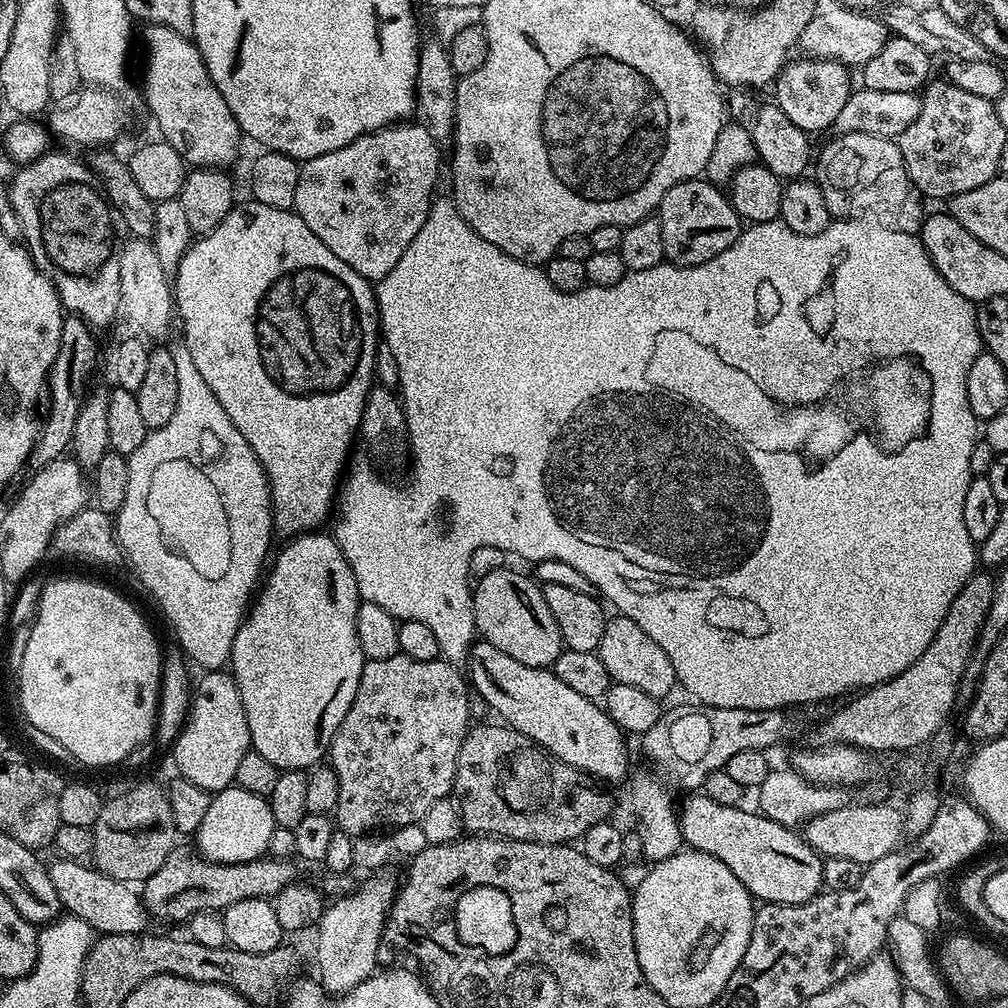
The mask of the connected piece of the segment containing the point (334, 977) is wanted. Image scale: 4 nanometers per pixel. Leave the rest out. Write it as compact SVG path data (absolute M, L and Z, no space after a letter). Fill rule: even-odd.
M384 874L368 880L357 892L325 907L316 932L316 968L318 979L329 994L343 994L369 980L378 968L378 946L384 938L384 923L398 891L397 881L387 880Z

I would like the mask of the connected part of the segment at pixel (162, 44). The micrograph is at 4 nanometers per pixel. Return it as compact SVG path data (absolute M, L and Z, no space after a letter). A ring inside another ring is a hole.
M149 24L143 30L144 48L148 51L148 57L144 60L144 104L160 127L159 135L167 144L174 146L174 150L182 154L185 165L193 169L231 169L240 152L242 133L234 114L230 114L230 106L226 106L226 98L218 94L218 86L214 86L210 78L206 62L202 62L202 54L188 36L174 30L157 24Z

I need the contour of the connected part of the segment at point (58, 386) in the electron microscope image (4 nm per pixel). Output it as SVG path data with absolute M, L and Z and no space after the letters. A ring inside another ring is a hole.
M79 314L65 315L62 326L60 349L46 385L46 411L42 416L42 427L36 444L32 447L27 467L35 470L61 459L71 449L74 425L78 423L78 410L82 410L88 379L96 368L96 340L93 329Z

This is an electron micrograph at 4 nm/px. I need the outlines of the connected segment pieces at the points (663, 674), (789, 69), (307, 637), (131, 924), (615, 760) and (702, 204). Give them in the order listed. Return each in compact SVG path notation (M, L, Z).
M616 614L605 619L604 629L602 630L602 642L598 649L602 658L602 666L606 666L609 677L617 684L635 686L638 690L657 698L665 698L672 692L672 687L677 687L676 671L674 662L666 658L666 650L638 626L630 618Z
M793 59L781 68L774 81L774 102L790 117L790 122L798 126L798 130L815 134L831 129L838 114L842 114L842 106L846 106L846 98L854 91L854 83L848 77L849 65L840 64L837 60L799 59Z
M313 530L293 536L285 543L288 545L277 554L276 561L274 556L271 561L272 573L269 574L264 589L262 584L254 603L247 609L232 647L230 674L236 679L236 685L242 694L242 706L246 710L246 722L250 726L252 748L258 754L262 754L262 758L274 762L274 766L281 770L311 770L328 756L328 747L332 745L334 734L342 718L346 718L346 710L350 710L350 702L354 702L354 694L358 694L362 670L366 663L356 629L356 615L362 603L356 579L335 539L331 535L323 536L322 533L323 531Z
M59 858L53 861L53 864L47 865L50 882L54 884L54 890L58 890L61 909L67 915L78 917L92 928L93 933L105 936L149 931L148 909L144 907L141 893L132 889L135 887L125 881L110 878L88 862Z
M483 642L472 645L472 651L466 661L466 672L470 677L471 687L497 712L499 719L509 728L518 730L526 738L556 756L562 762L574 766L579 772L585 772L587 776L600 780L620 780L628 772L628 748L624 745L625 733L621 732L617 724L608 717L607 712L597 701L590 698L582 698L582 694L570 690L562 678L552 673L551 668L535 668L525 666L510 658L510 654L502 654L498 646L490 646Z
M707 178L670 186L670 190L666 190L666 198L662 198L660 203L658 219L662 226L664 259L669 264L679 264L681 268L718 258L722 250L738 242L742 231L740 215L734 210L731 199Z

